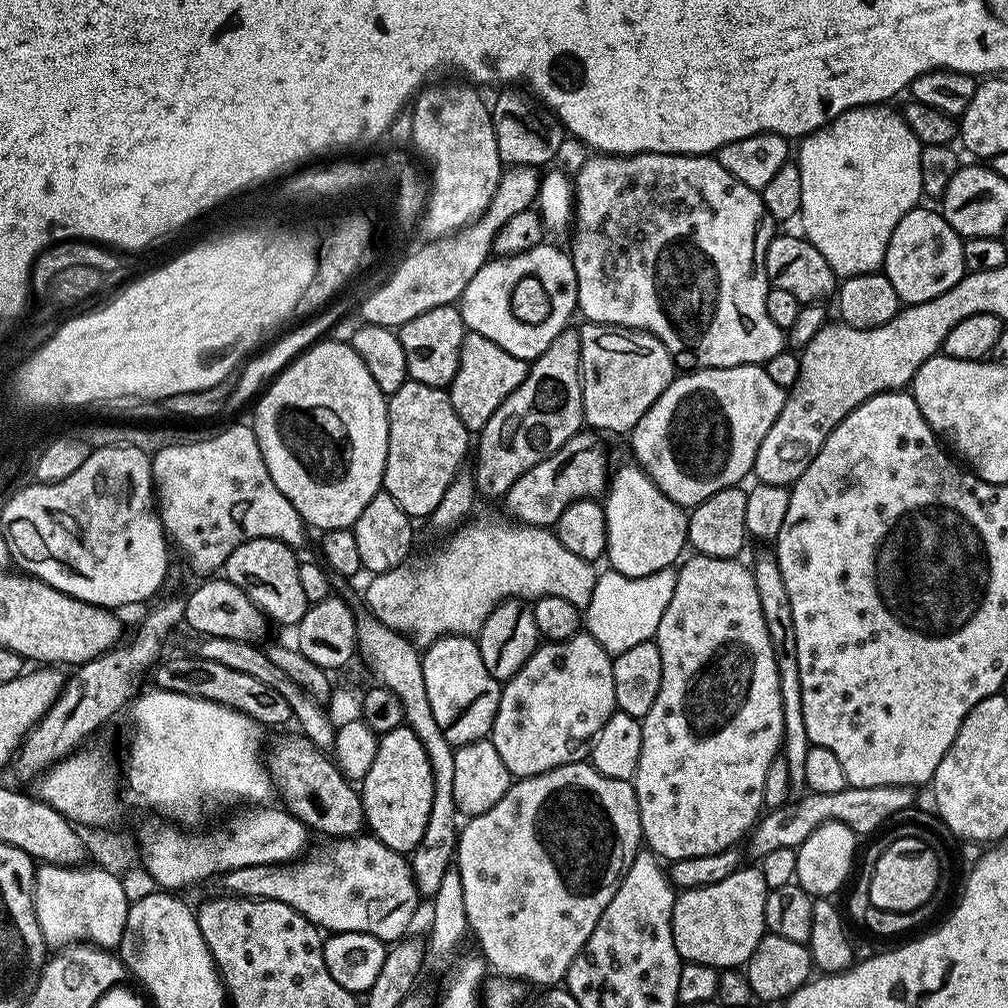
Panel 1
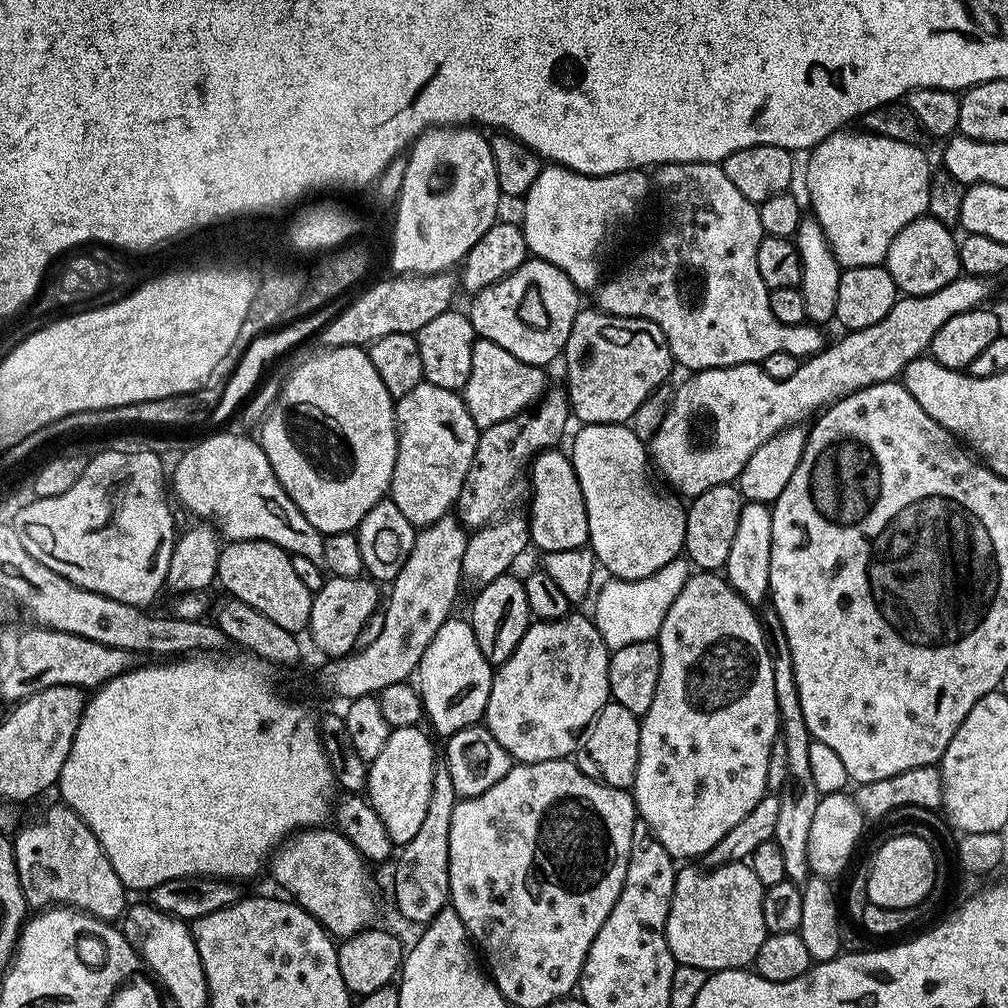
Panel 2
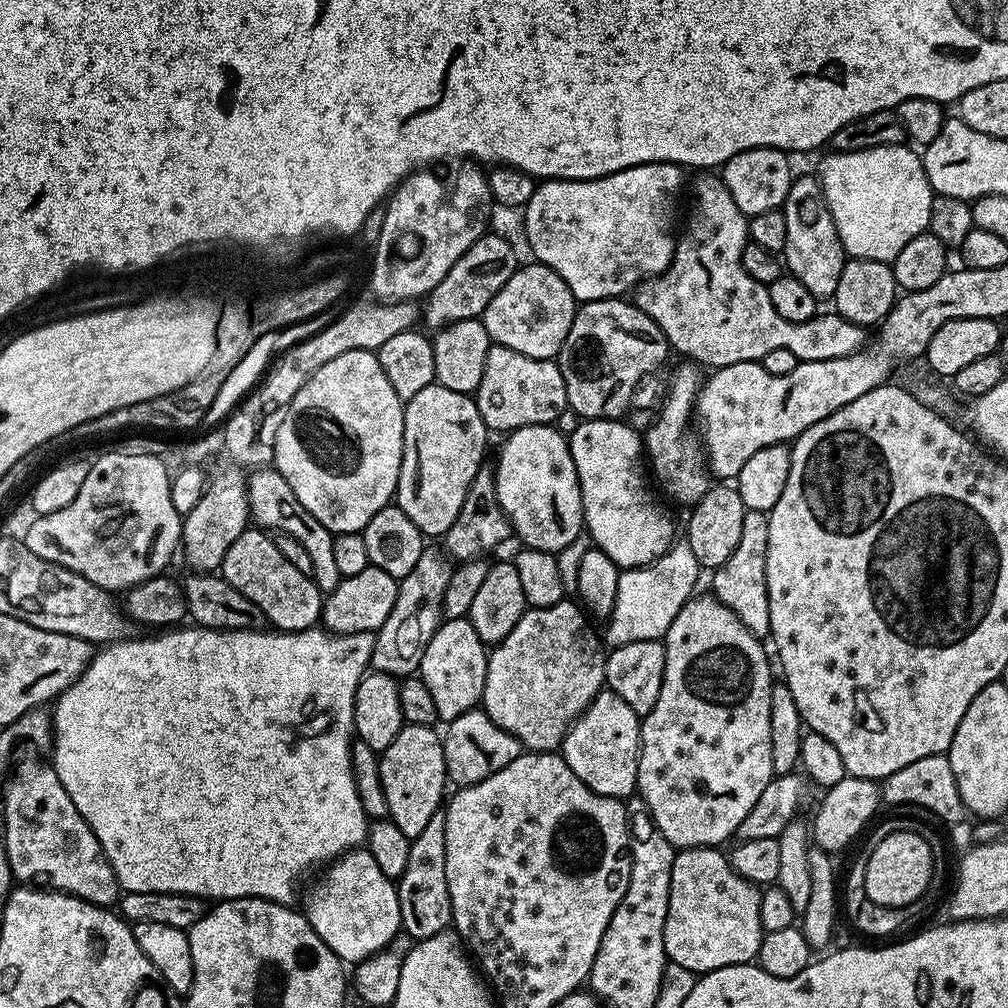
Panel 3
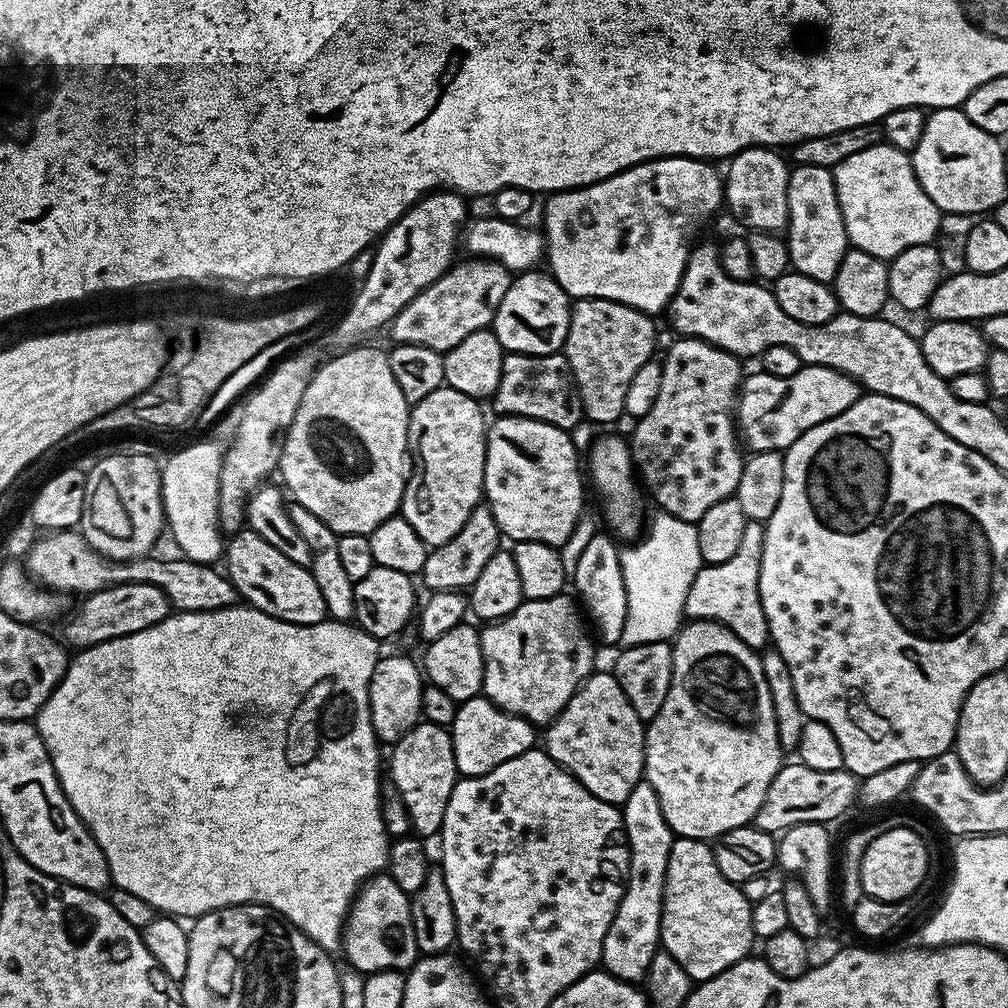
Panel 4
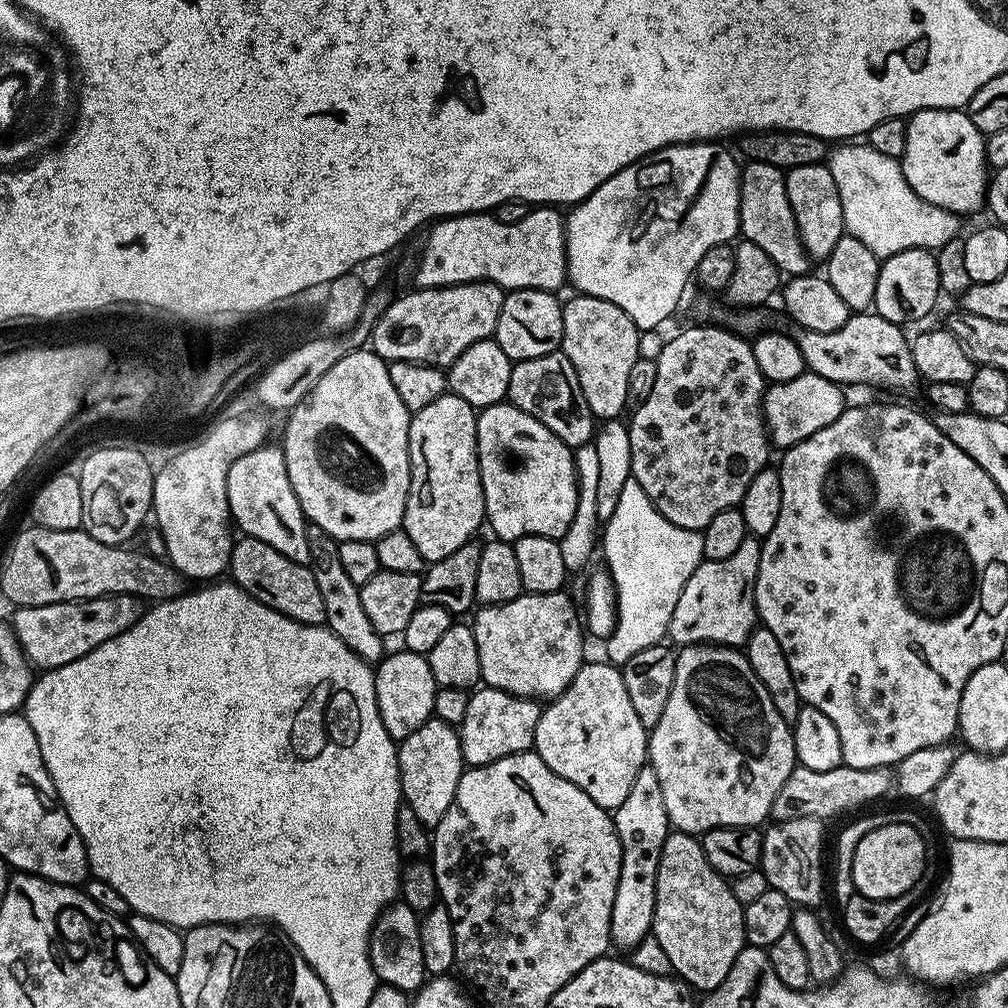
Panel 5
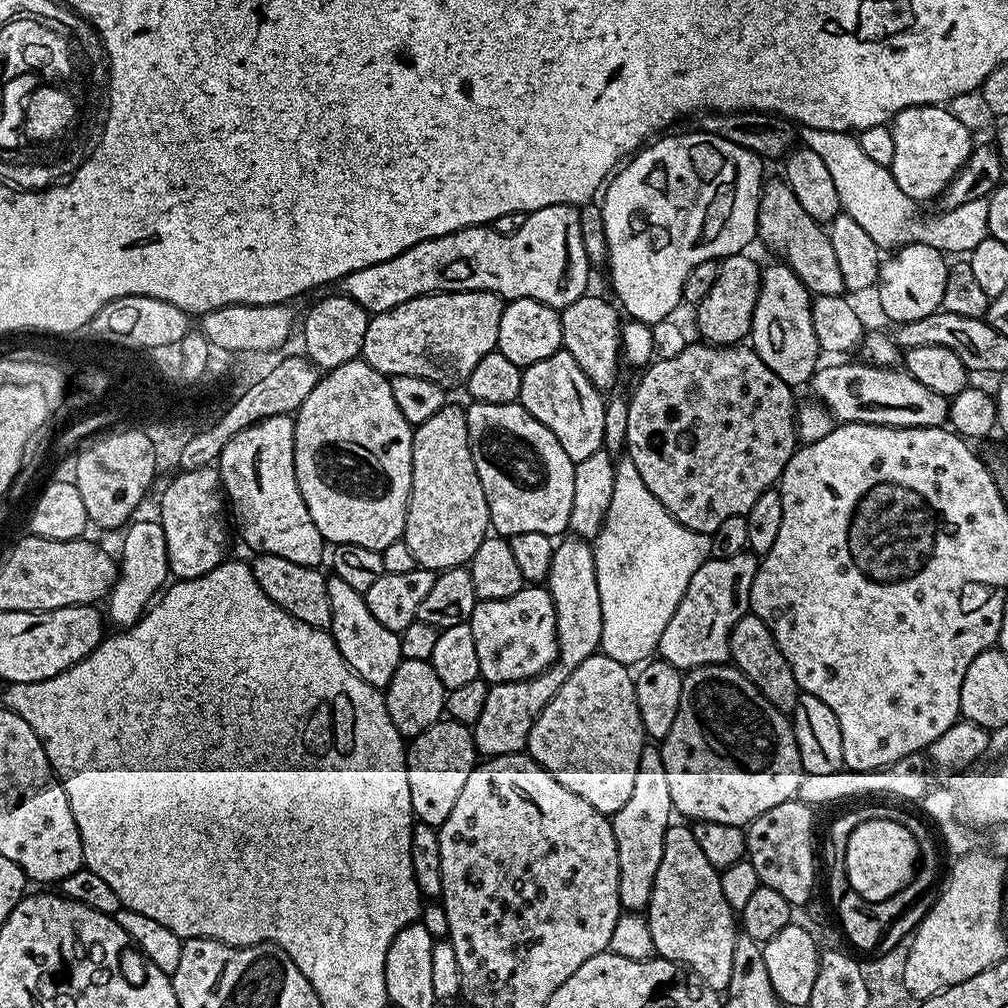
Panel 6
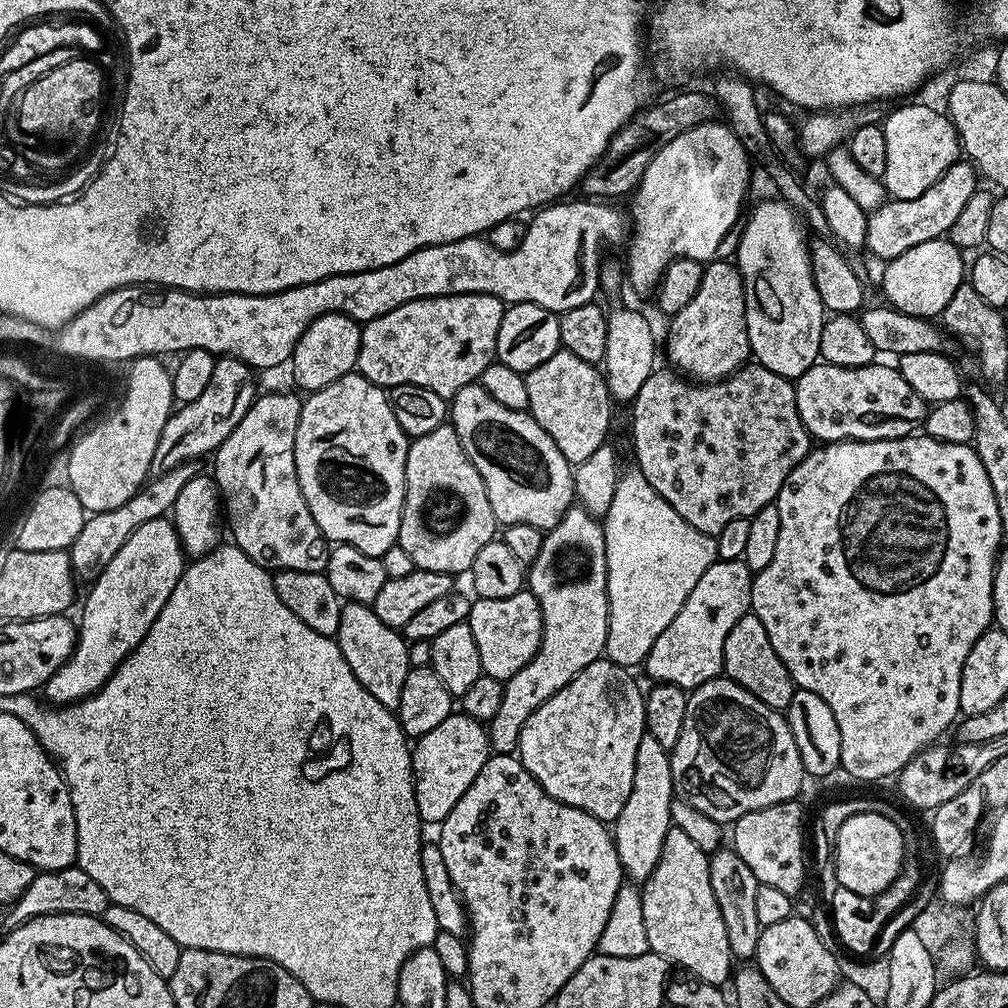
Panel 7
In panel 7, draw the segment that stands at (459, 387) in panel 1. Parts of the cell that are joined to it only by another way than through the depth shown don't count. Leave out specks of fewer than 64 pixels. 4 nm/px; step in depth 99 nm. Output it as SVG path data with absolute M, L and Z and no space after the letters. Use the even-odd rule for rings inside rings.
M561 350L554 353L542 366L530 370L525 375L527 411L554 438L558 450L575 466L586 462L594 450L605 447L608 427L612 424L614 403L608 396L607 382L601 369L588 364L572 352Z

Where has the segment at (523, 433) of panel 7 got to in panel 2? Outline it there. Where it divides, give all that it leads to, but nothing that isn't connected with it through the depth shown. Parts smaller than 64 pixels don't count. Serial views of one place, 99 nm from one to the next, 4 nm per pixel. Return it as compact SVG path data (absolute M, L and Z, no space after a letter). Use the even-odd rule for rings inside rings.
M545 450L530 464L532 472L532 512L528 521L531 543L541 548L541 553L574 550L588 544L588 515L584 495L571 459L560 450Z

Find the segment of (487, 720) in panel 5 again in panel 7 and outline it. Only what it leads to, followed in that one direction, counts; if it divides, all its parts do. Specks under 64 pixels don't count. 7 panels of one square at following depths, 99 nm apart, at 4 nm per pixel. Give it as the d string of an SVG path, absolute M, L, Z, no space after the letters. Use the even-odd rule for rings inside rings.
M579 506L569 507L554 527L547 529L541 542L537 557L532 560L526 572L527 591L533 592L540 604L540 613L544 619L544 637L540 640L540 649L536 657L525 668L518 670L510 679L504 681L502 706L498 714L487 721L488 738L491 747L500 754L512 754L517 751L522 726L546 703L552 695L578 675L583 668L601 659L608 646L608 567L606 566L606 542L604 525Z

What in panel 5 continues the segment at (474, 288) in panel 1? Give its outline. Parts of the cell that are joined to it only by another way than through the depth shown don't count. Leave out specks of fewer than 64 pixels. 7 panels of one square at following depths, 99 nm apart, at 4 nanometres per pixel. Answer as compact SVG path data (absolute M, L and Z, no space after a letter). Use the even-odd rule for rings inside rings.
M517 288L509 291L502 302L502 310L498 314L494 339L512 361L538 358L542 354L557 351L562 345L561 301L550 292Z

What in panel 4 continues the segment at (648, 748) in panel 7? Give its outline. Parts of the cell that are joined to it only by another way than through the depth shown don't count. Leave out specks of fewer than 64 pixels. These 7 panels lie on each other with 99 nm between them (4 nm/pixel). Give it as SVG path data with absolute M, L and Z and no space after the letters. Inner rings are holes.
M641 782L630 790L630 798L622 805L624 814L624 832L628 835L628 880L624 883L624 893L618 902L618 910L614 914L614 922L610 922L610 930L606 930L606 942L602 942L600 964L603 971L619 980L640 982L645 979L650 970L650 962L661 947L660 915L664 905L664 879L666 878L666 862L670 862L670 846L674 833L662 814L662 806L658 806L658 794L654 794L654 786Z

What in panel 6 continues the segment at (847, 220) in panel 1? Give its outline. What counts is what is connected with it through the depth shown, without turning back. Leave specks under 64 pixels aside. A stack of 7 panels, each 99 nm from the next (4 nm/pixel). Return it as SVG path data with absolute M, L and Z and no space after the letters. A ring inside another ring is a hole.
M801 127L798 140L826 162L826 170L830 170L830 178L834 178L834 186L838 189L843 215L854 218L854 222L874 238L881 250L895 250L906 244L925 244L945 254L971 254L974 246L988 237L987 199L962 202L962 206L944 208L933 216L923 216L916 209L919 208L917 201L902 194L898 182L894 182L891 167L873 162L863 152L853 133Z

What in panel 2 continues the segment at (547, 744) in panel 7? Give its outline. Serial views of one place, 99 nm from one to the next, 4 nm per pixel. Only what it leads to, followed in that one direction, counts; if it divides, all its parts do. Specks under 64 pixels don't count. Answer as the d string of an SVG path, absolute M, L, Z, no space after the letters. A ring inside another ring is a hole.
M615 702L604 705L592 721L575 753L574 762L590 778L602 782L611 788L631 789L638 770L640 753L640 720L626 706ZM588 736L588 737L587 737ZM585 739L585 740L584 740Z

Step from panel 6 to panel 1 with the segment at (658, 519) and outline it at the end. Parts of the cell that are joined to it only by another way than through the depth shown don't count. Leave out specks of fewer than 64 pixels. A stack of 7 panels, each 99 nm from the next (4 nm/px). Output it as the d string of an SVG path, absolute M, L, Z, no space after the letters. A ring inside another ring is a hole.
M671 567L658 570L654 574L646 574L642 578L630 578L611 570L601 571L596 578L594 596L590 598L582 616L588 635L594 637L609 654L630 650L630 646L638 646L638 642L653 639L658 630L658 622L662 622L662 614L666 614L666 606L670 606L670 598L674 598L676 573L677 569Z

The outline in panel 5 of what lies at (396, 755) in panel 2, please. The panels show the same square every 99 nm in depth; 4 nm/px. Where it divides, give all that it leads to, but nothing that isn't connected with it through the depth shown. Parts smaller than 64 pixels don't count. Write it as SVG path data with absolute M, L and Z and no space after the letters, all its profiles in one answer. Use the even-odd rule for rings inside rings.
M428 720L422 726L418 726L418 730L410 734L410 738L399 741L398 762L403 803L408 804L410 810L418 814L418 818L422 818L424 825L430 830L435 830L438 822L442 822L442 814L450 810L450 802L454 802L460 775L466 767L459 731L441 720Z

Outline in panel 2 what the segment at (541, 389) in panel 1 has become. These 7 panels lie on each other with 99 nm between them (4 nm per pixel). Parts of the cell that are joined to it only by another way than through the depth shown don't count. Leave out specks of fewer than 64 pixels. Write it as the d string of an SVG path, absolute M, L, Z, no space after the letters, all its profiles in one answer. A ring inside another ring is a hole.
M560 387L553 392L552 389L545 391L534 410L527 414L515 416L512 420L503 420L481 431L478 446L474 450L474 462L470 462L466 482L462 482L460 496L454 505L454 515L465 529L484 528L501 515L503 496L507 494L508 487L515 482L516 475L523 468L525 471L529 467L530 458L559 445L556 443L559 442L568 420L570 421L568 393Z

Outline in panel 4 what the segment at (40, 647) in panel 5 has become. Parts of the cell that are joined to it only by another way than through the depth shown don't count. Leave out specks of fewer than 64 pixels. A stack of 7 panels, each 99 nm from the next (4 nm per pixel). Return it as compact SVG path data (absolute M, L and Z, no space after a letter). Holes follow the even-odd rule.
M150 582L115 584L102 589L101 592L89 592L81 600L84 601L77 608L75 605L63 617L64 625L60 628L61 634L64 635L60 635L63 643L72 650L92 648L98 642L122 638L126 634L138 634L138 630L146 630L170 615L166 594L162 594L158 586L150 586Z

